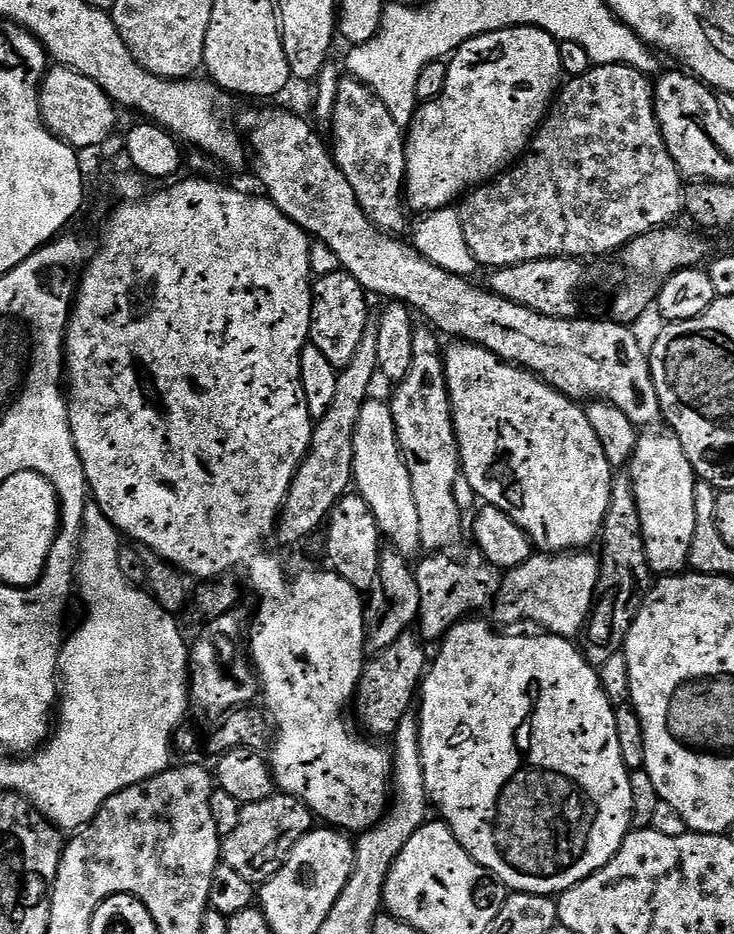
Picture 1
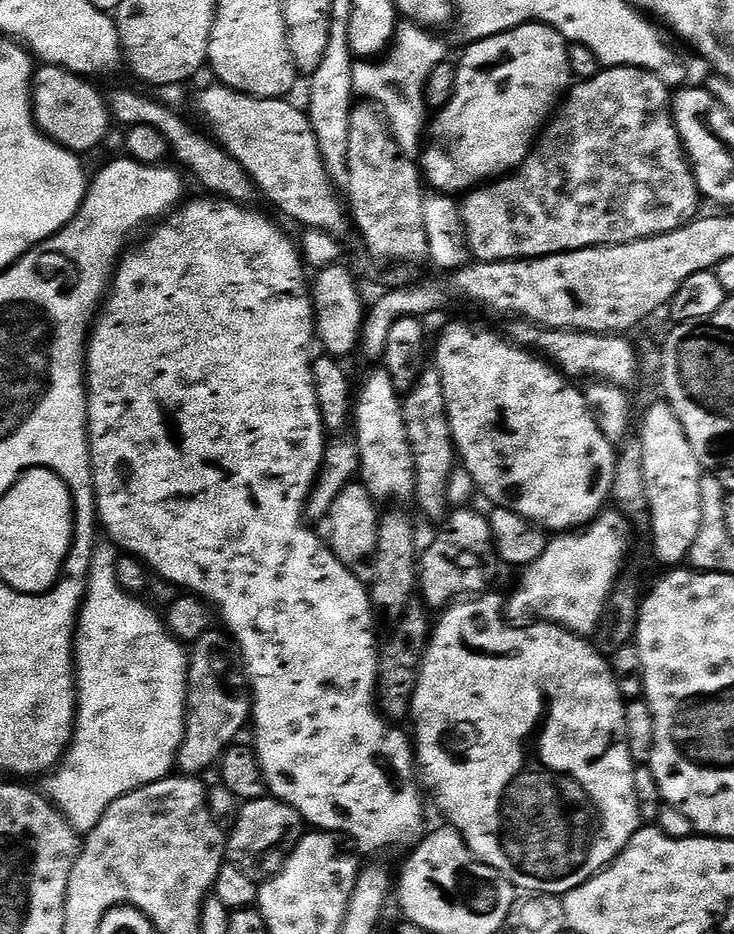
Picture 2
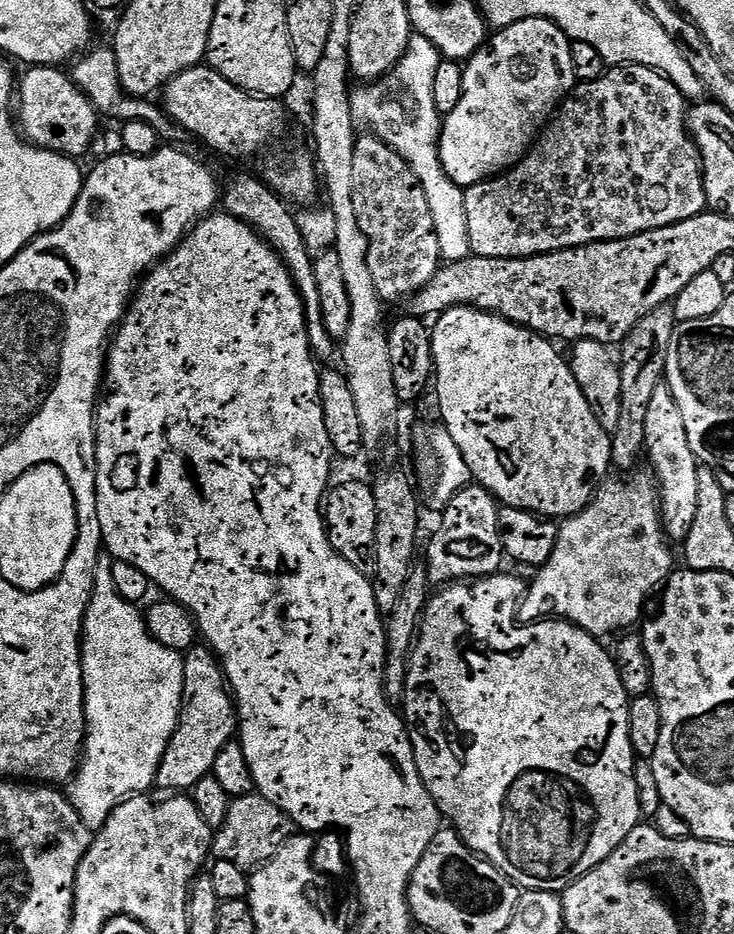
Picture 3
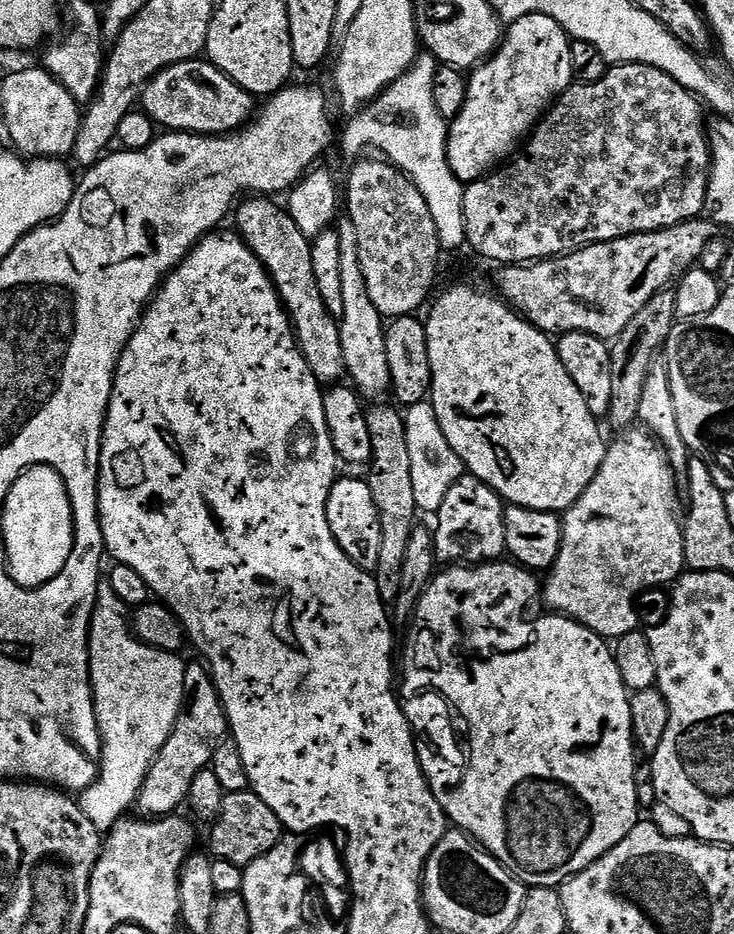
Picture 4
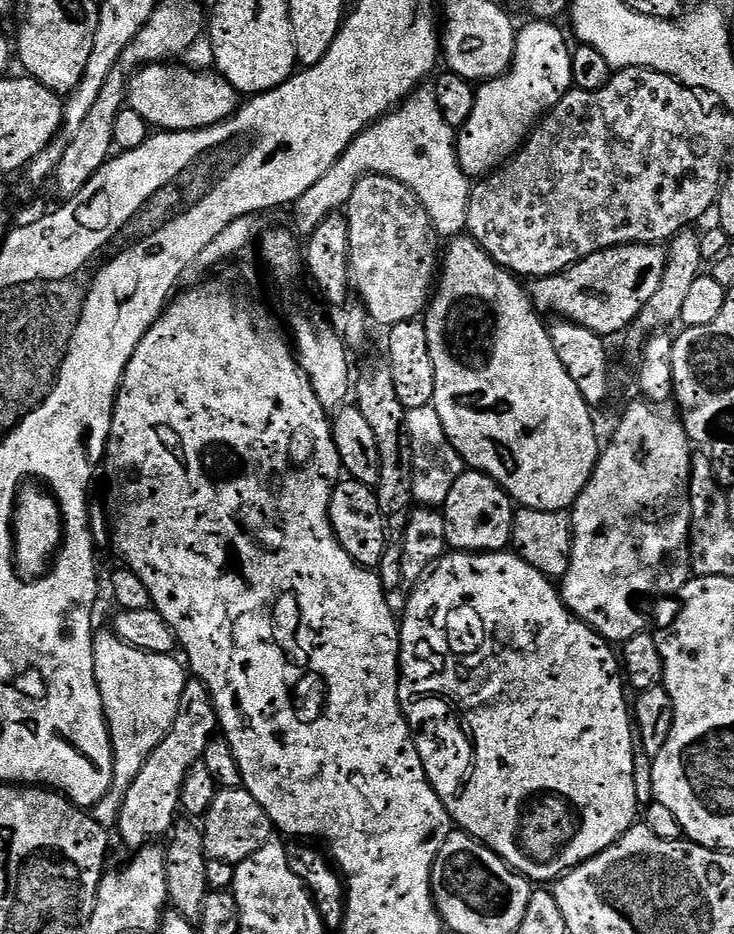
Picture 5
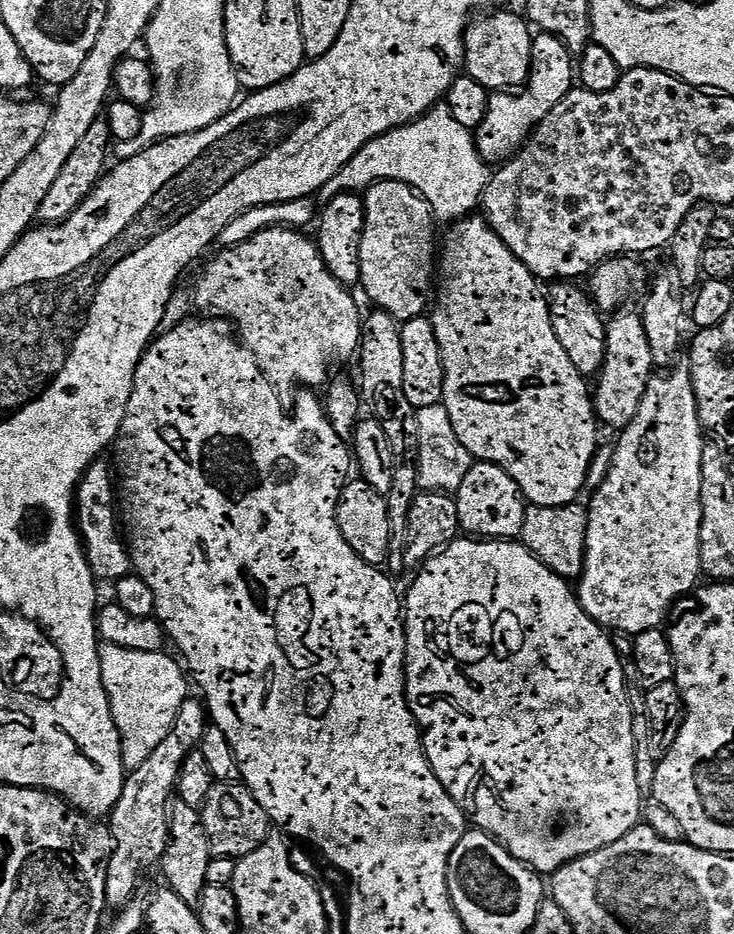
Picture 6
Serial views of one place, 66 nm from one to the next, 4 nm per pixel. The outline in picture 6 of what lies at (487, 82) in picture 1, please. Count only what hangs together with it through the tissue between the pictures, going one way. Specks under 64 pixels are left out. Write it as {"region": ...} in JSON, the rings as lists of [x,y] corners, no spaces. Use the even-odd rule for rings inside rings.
{"region":[[[540,32],[532,42],[532,72],[528,75],[528,83],[523,90],[513,94],[511,91],[498,92],[488,97],[486,118],[482,118],[479,128],[475,129],[476,148],[484,163],[499,166],[516,155],[525,144],[533,130],[537,128],[566,98],[566,94],[574,87],[574,56],[568,47],[557,36],[548,32]]]}

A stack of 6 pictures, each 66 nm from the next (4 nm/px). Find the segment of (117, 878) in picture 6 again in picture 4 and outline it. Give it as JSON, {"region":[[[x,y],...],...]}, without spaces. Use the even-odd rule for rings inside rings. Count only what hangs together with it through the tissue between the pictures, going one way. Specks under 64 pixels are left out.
{"region":[[[189,663],[184,670],[184,703],[180,705],[180,713],[174,722],[174,730],[170,734],[166,746],[162,746],[162,750],[154,758],[154,762],[142,782],[142,790],[136,798],[135,807],[140,808],[139,815],[144,818],[173,815],[179,809],[176,807],[179,804],[181,807],[187,801],[190,785],[194,783],[194,778],[198,778],[198,774],[203,768],[211,765],[216,745],[221,743],[229,735],[229,732],[228,715],[224,713],[224,703],[220,701],[220,695],[212,680],[211,672],[203,663]]]}

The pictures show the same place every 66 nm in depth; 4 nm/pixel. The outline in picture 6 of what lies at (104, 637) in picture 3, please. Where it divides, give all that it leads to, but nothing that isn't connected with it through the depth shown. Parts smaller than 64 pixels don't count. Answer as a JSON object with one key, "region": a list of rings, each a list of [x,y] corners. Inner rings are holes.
{"region":[[[113,644],[101,647],[100,673],[112,707],[114,722],[118,726],[125,769],[142,766],[142,762],[146,762],[146,758],[150,758],[150,754],[158,750],[162,738],[170,734],[182,702],[189,699],[189,677],[181,661],[171,660],[168,655],[167,651],[122,650]]]}

